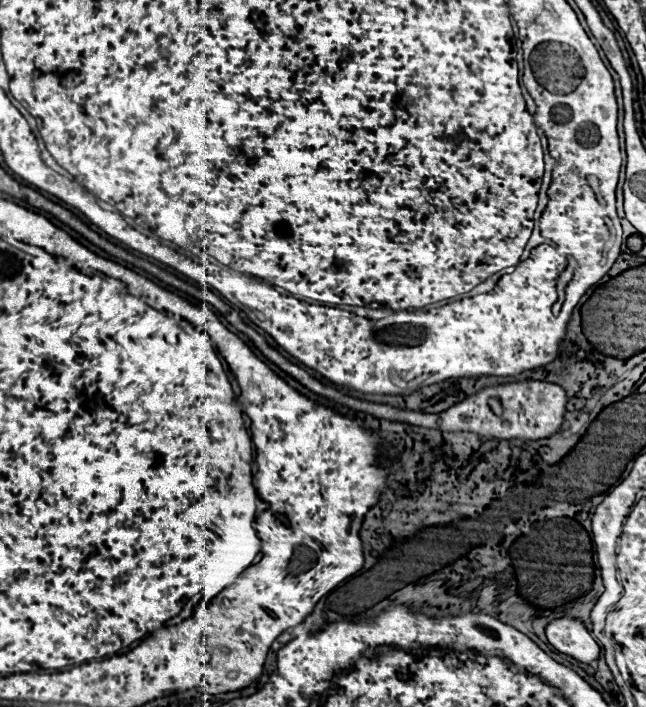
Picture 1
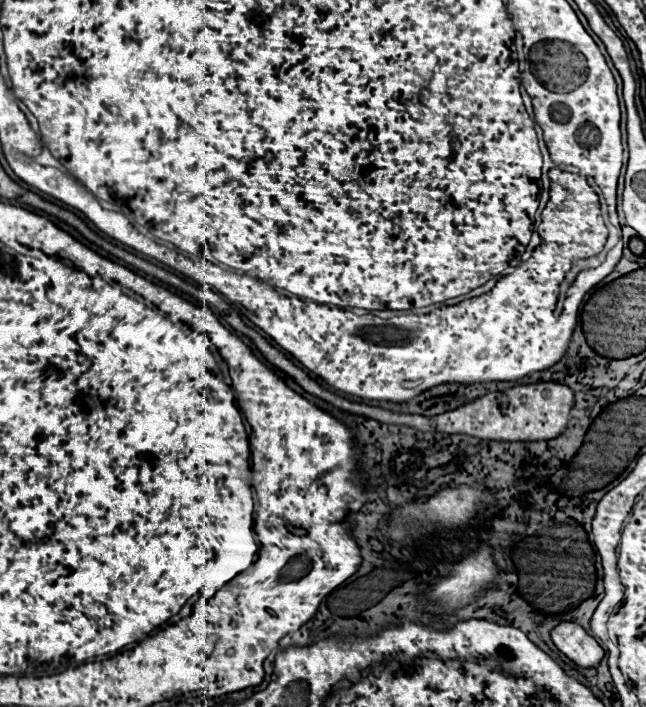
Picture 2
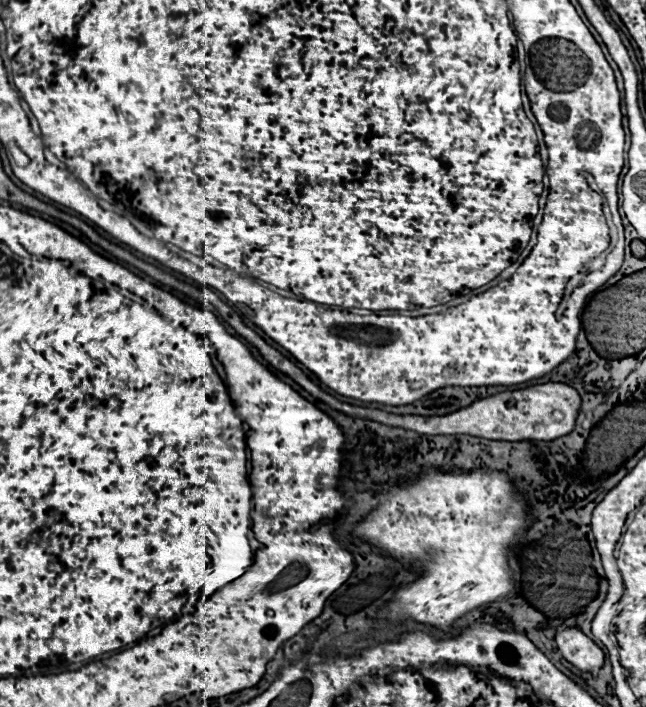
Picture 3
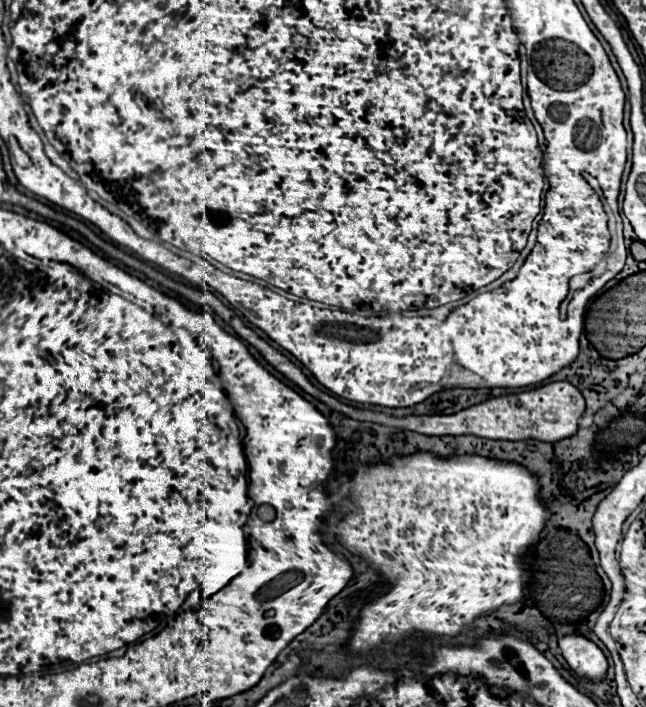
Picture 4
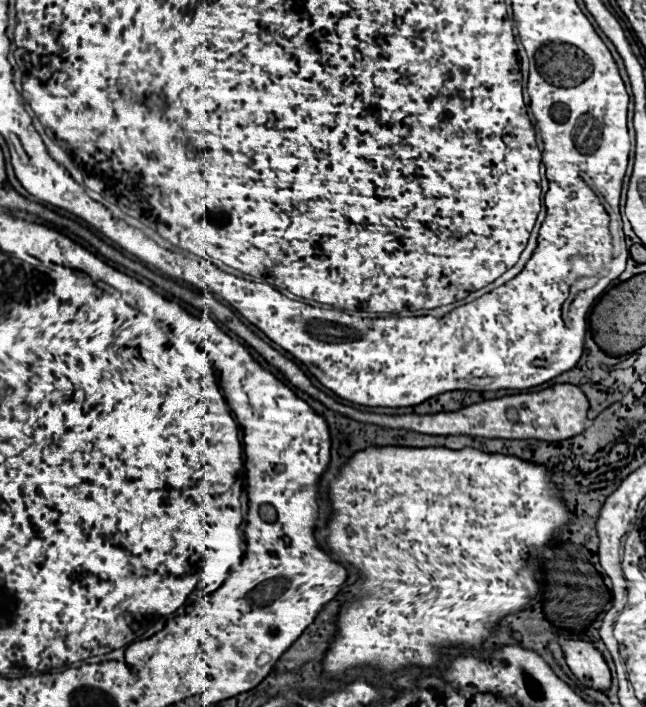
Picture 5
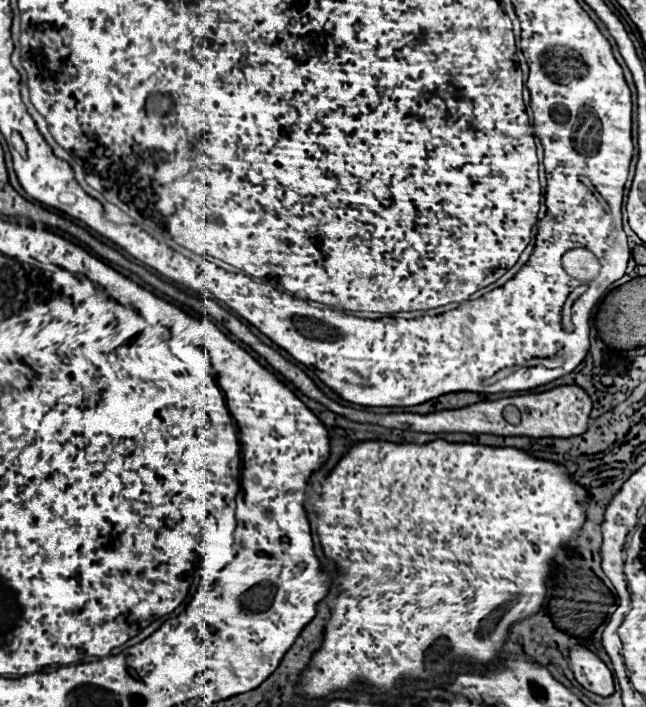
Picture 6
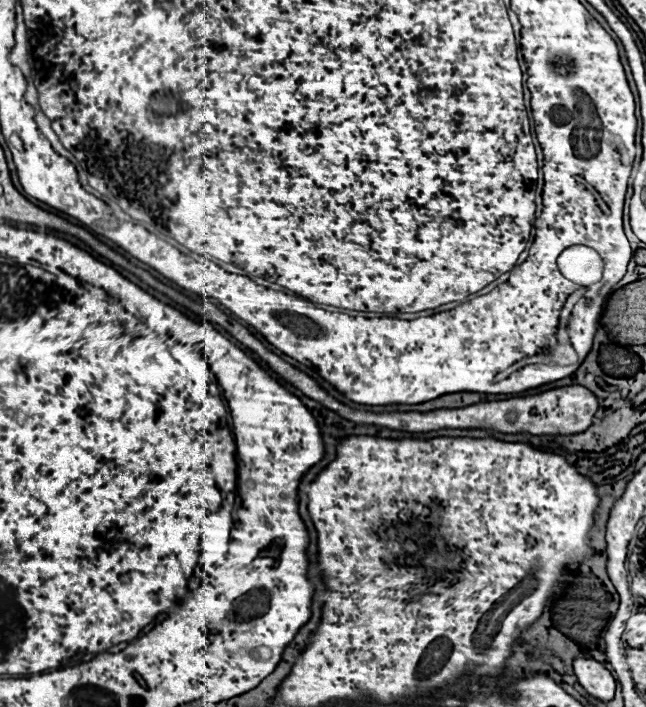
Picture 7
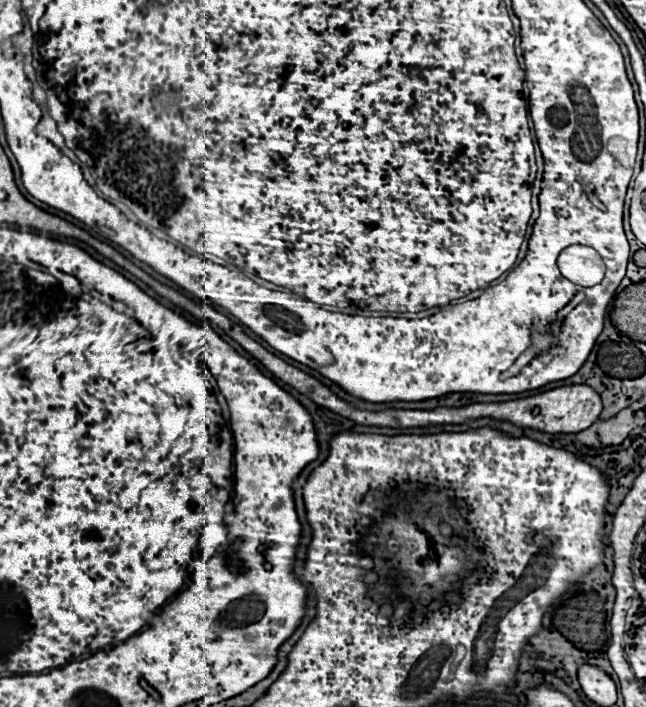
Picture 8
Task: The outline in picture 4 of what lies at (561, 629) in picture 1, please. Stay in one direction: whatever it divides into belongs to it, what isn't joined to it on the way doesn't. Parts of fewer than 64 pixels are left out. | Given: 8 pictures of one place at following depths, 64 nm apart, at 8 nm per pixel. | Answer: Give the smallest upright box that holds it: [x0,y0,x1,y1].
[558,634,608,680]

